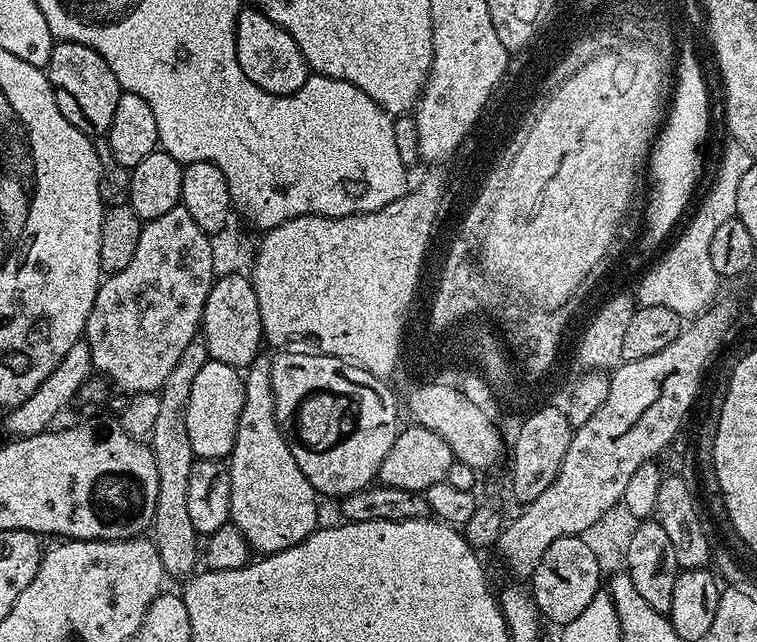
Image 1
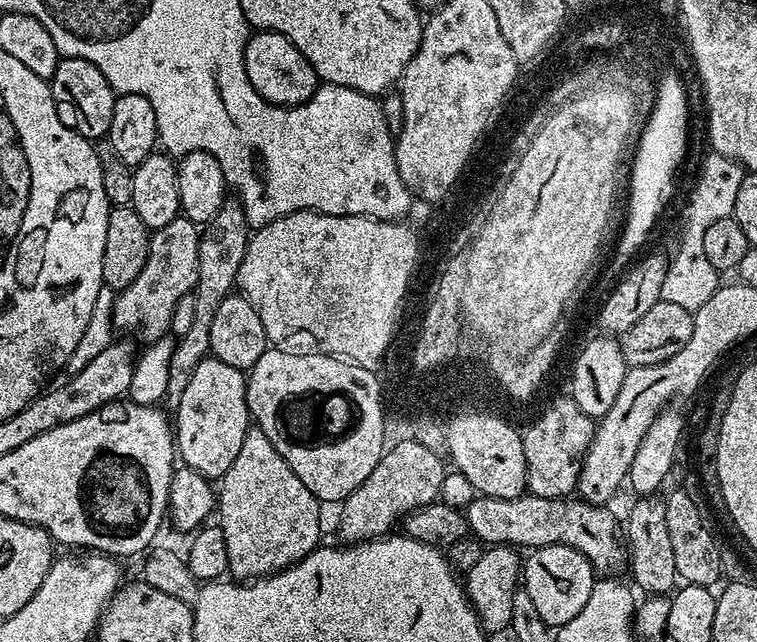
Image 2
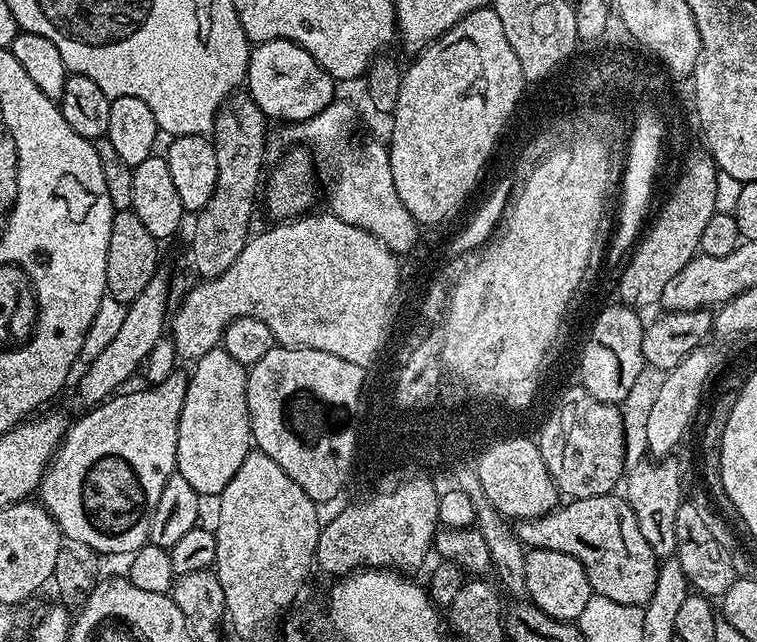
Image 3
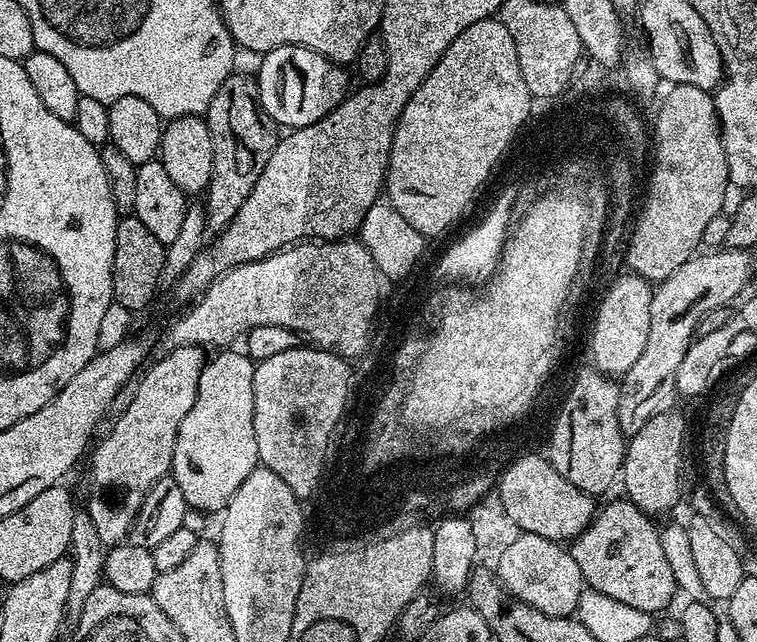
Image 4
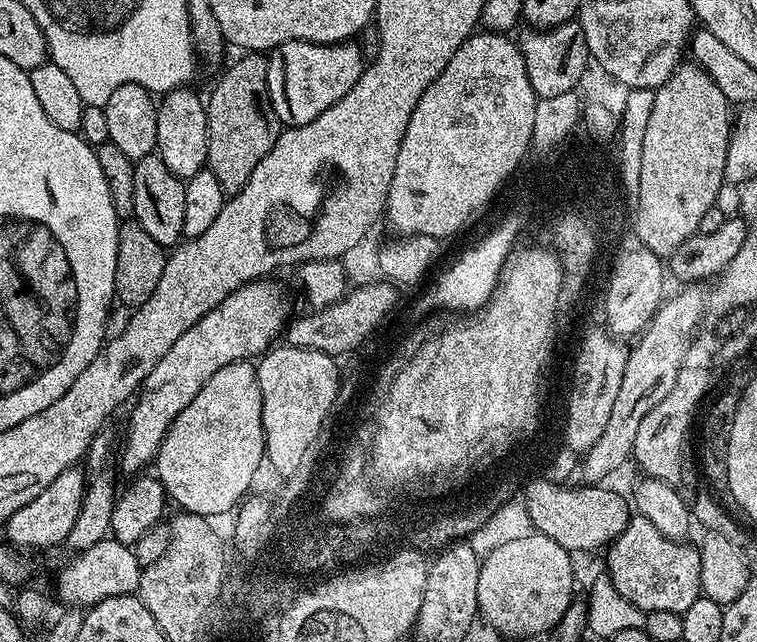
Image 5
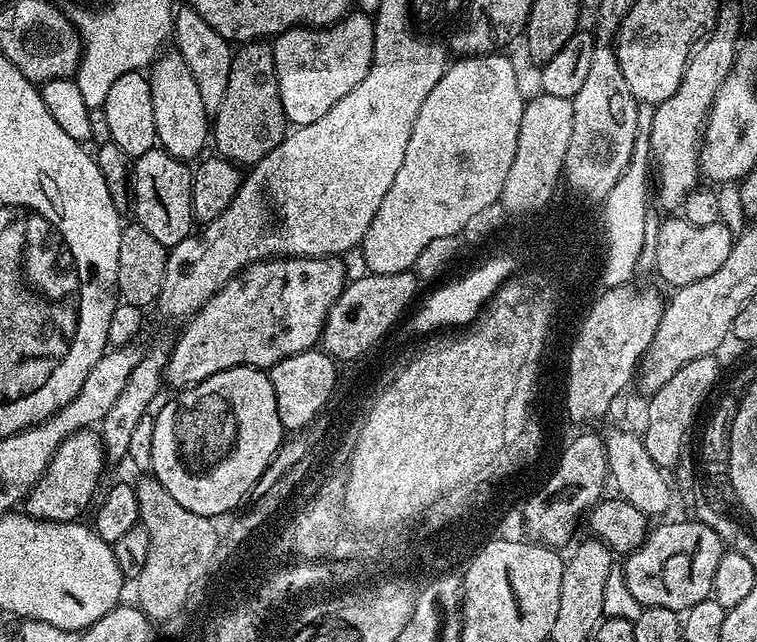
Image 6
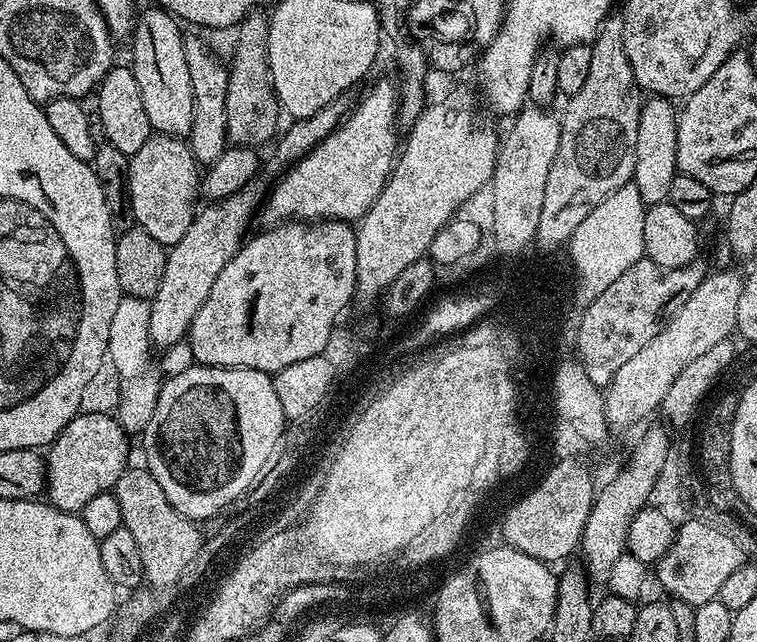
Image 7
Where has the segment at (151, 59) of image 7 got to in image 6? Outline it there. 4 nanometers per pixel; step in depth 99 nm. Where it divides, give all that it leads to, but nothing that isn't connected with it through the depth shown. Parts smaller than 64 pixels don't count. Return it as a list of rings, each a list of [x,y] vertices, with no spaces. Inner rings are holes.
[[[177,50],[166,52],[156,57],[147,73],[150,94],[154,102],[156,139],[159,147],[169,152],[174,158],[192,162],[201,155],[199,152],[203,150],[204,144],[206,148],[209,143],[210,116],[202,106],[198,85],[194,82],[194,77],[183,60],[183,54]]]

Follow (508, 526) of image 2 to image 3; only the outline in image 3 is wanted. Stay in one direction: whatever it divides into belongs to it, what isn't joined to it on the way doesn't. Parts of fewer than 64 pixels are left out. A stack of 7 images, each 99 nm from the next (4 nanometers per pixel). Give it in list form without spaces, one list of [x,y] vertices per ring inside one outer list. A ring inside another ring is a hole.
[[[609,494],[581,500],[569,499],[565,503],[568,504],[565,508],[557,506],[545,516],[519,521],[515,525],[514,531],[525,549],[549,548],[578,558],[578,562],[582,562],[582,570],[586,570],[586,578],[595,595],[614,598],[614,602],[644,606],[654,594],[660,564],[650,542],[646,542],[642,529],[638,527],[638,518],[634,518],[634,510],[628,505],[627,499],[623,495],[616,495]]]

